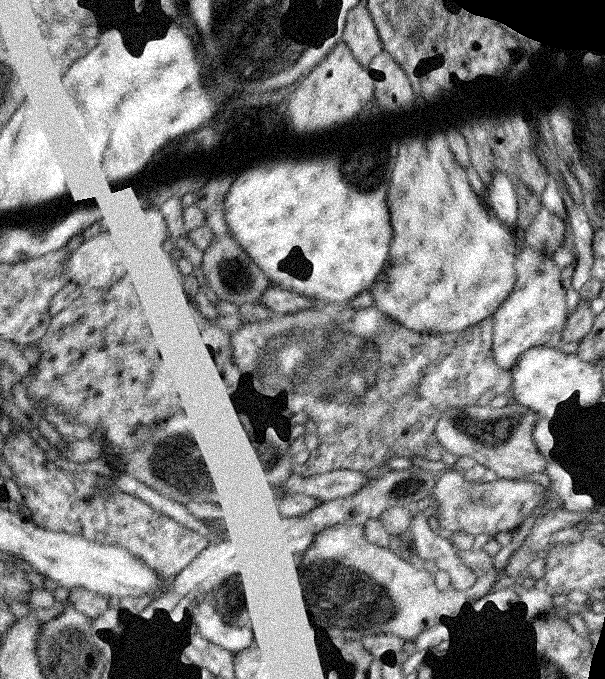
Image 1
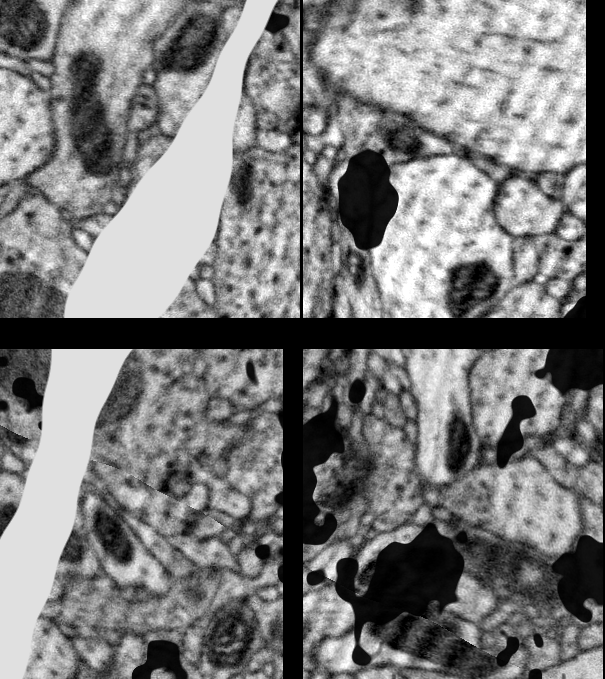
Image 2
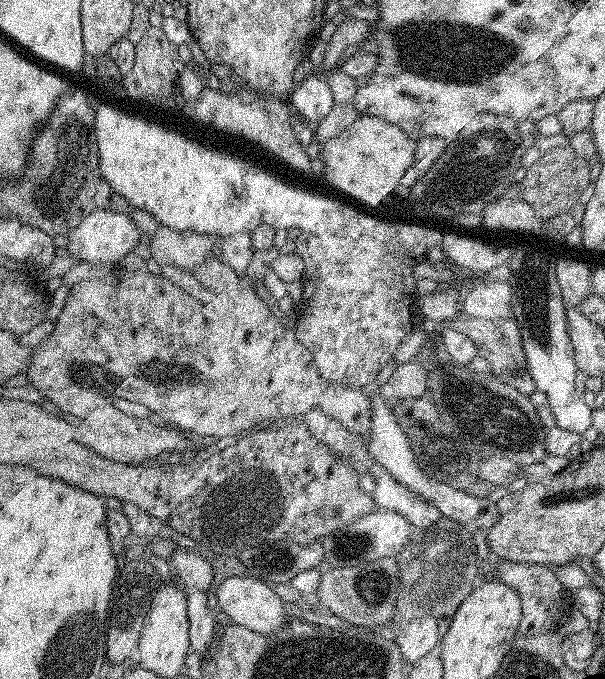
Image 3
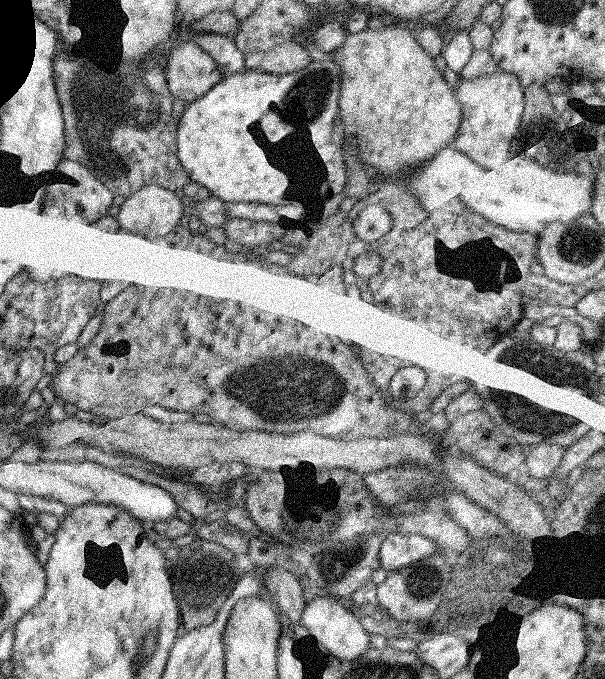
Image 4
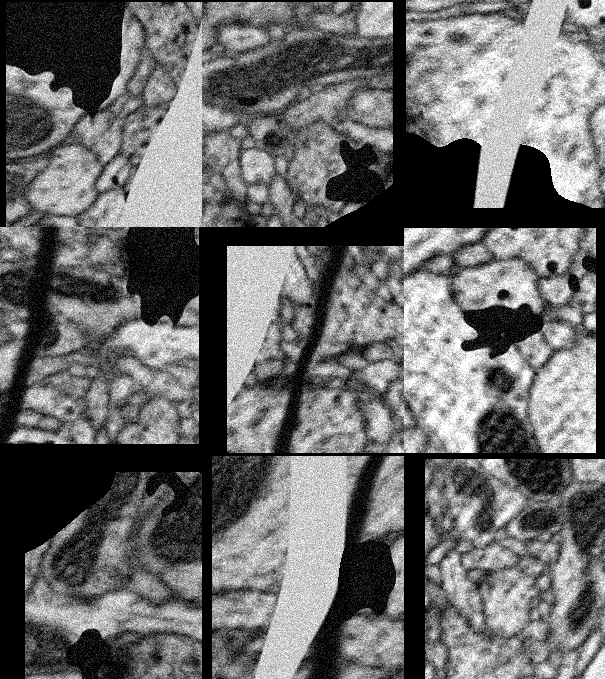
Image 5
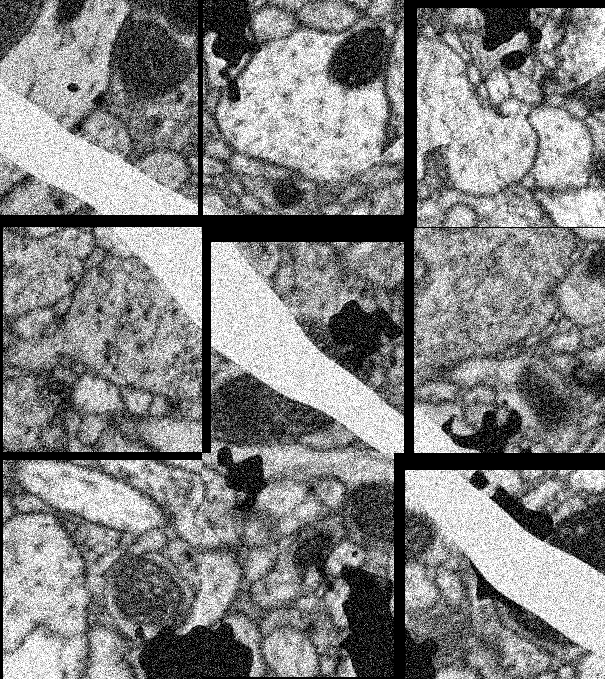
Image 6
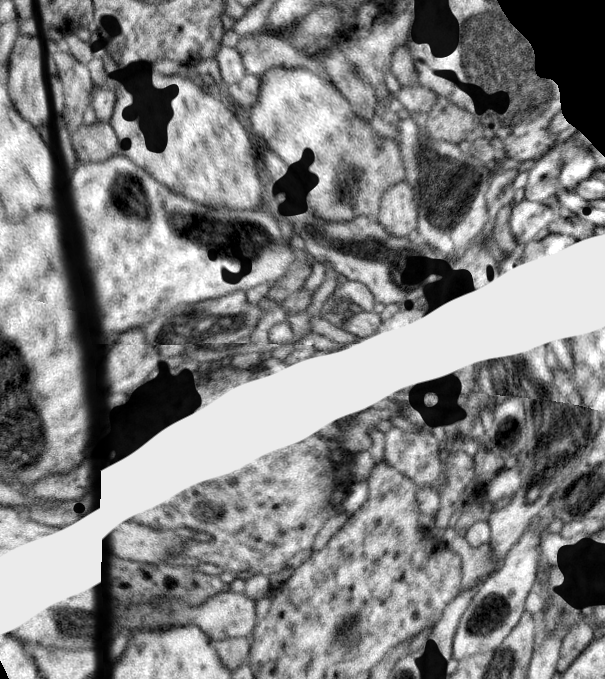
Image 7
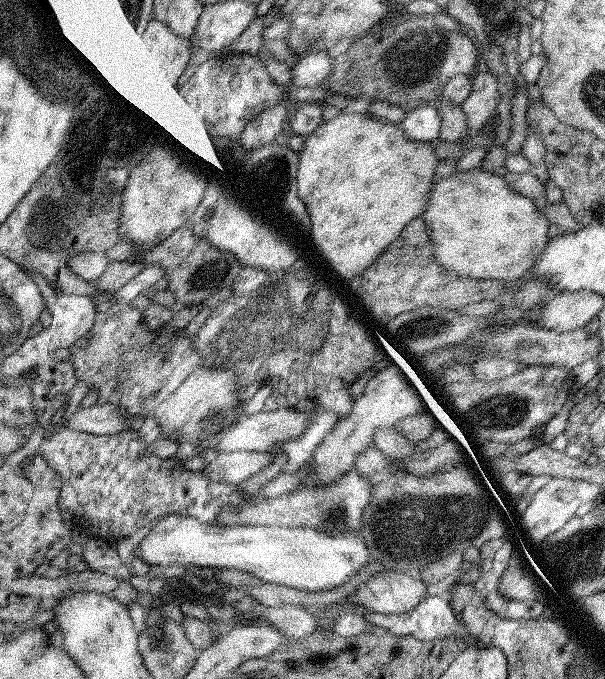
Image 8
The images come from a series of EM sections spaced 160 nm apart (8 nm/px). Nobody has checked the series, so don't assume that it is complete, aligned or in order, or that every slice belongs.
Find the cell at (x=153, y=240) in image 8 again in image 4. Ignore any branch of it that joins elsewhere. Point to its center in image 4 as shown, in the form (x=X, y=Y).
(x=193, y=70)

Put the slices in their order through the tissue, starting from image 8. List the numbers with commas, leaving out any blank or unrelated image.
8, 1, 6, 4, 3, 2, 7, 5

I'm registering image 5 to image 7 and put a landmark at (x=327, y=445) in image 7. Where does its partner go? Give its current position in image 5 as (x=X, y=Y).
(x=387, y=339)

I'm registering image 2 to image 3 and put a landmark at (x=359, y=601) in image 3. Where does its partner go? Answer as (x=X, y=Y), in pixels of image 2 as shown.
(x=5, y=492)

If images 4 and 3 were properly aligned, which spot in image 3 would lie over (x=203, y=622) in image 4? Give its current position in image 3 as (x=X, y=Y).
(x=129, y=637)

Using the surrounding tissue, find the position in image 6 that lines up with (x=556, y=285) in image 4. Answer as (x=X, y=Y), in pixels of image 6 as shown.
(x=587, y=289)

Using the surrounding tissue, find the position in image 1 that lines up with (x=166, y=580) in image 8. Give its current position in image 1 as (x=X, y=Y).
(x=107, y=599)

